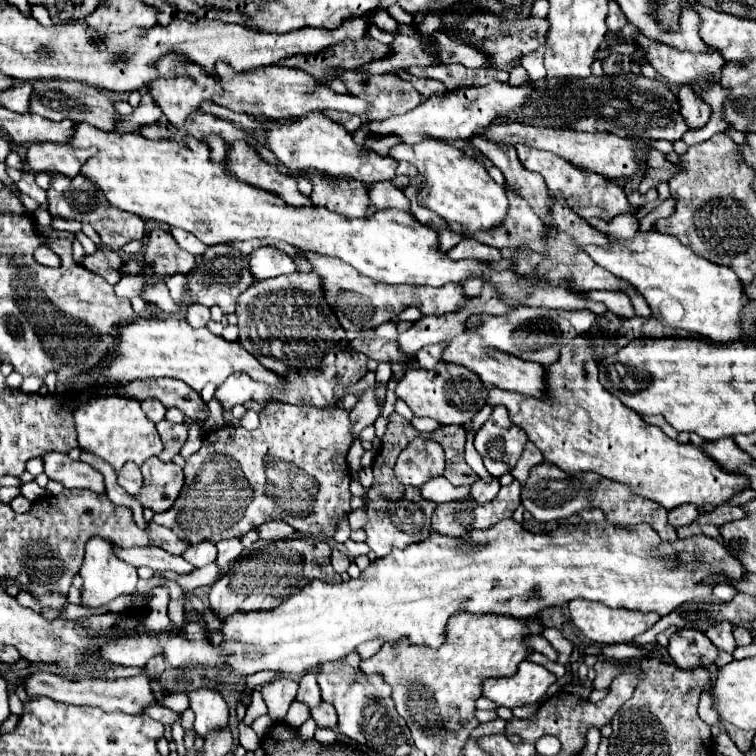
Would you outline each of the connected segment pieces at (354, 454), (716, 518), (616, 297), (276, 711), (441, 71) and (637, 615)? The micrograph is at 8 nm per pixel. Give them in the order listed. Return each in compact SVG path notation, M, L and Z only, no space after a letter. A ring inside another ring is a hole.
M354 440L352 448L348 450L348 468L350 468L350 472L352 472L352 474L356 474L356 472L360 472L360 470L362 470L362 464L360 464L362 454L364 454L362 442L360 442L360 440Z
M722 504L722 506L716 506L712 512L700 514L698 522L700 522L700 524L716 524L716 526L722 526L722 524L726 524L726 522L742 520L744 516L746 516L746 512L742 510L742 506Z
M597 291L588 292L588 299L596 302L604 302L609 311L623 318L635 317L635 310L626 294L614 291Z
M280 676L276 678L274 682L270 684L264 684L260 688L260 694L268 706L268 714L276 720L276 722L282 722L290 704L294 702L296 698L296 690L298 690L298 684L286 676Z
M450 64L450 66L412 66L406 68L414 76L428 76L436 78L438 82L446 84L448 90L464 88L464 86L476 86L476 84L488 84L488 82L508 82L508 72L494 70L494 68L464 68L462 64Z
M572 600L568 604L570 610L570 618L574 622L574 626L594 644L600 646L610 646L610 644L622 644L622 642L632 642L638 634L646 632L648 628L652 628L660 616L656 616L654 612L632 612L628 608L608 608L606 604L596 604L590 600Z

